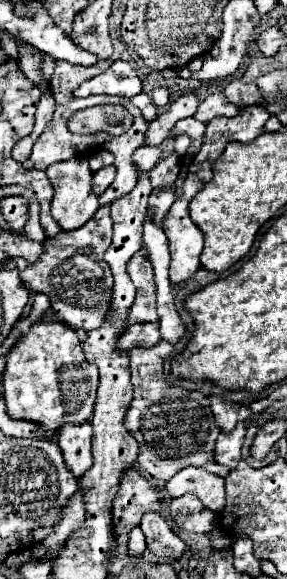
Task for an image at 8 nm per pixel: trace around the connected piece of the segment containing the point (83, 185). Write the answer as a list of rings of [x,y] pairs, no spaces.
[[[70,158],[64,162],[56,162],[54,166],[46,168],[46,176],[50,178],[54,186],[54,198],[52,198],[52,216],[62,226],[62,230],[76,230],[84,226],[98,210],[98,196],[92,192],[92,172],[88,168],[86,158]]]

